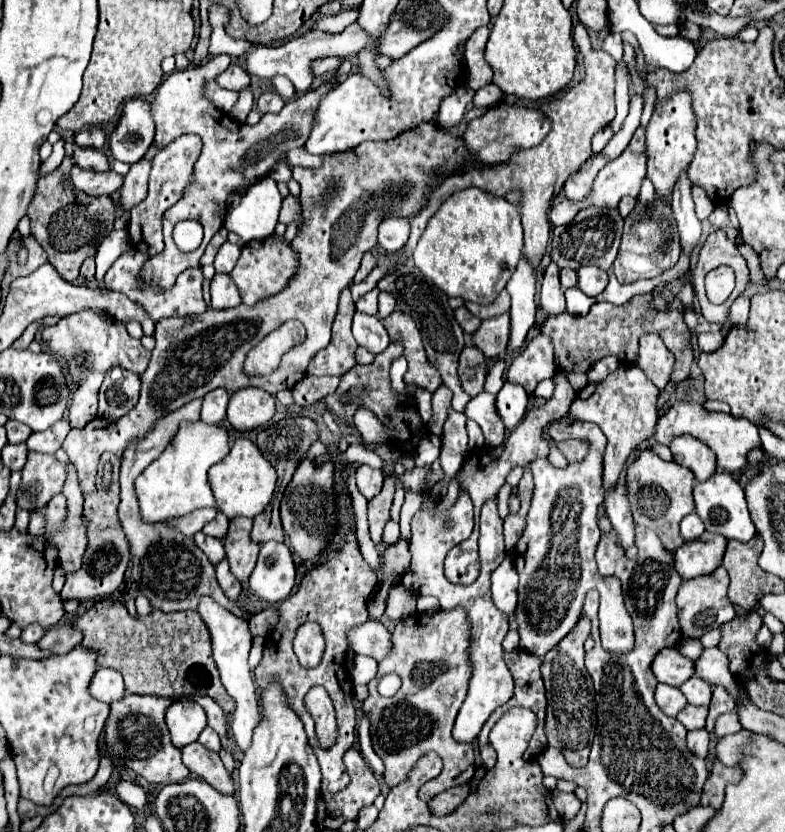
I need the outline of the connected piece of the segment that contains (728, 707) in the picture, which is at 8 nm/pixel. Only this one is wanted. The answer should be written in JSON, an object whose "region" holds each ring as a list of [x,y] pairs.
{"region":[[[714,688],[712,702],[710,702],[710,714],[708,714],[708,720],[706,720],[706,730],[712,732],[714,722],[718,720],[718,716],[722,716],[726,712],[732,712],[734,708],[736,708],[736,704],[730,698],[730,694],[726,694],[726,690],[722,690],[722,688]]]}

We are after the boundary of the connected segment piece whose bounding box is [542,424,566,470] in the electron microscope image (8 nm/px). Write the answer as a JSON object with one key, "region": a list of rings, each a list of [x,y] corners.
{"region":[[[550,424],[548,426],[544,426],[544,432],[542,432],[542,436],[544,436],[544,440],[550,444],[550,456],[548,456],[548,460],[550,460],[550,464],[554,466],[554,468],[564,468],[566,466],[566,460],[564,460],[564,454],[558,450],[558,446],[556,446],[556,440],[552,440],[550,438],[550,434],[548,434],[548,428],[550,428]]]}

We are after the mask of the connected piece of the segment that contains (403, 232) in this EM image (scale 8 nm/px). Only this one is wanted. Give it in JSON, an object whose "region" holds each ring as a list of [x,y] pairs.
{"region":[[[388,216],[382,220],[380,224],[380,232],[378,232],[378,246],[386,252],[396,252],[400,250],[410,234],[410,224],[406,218],[394,218]]]}

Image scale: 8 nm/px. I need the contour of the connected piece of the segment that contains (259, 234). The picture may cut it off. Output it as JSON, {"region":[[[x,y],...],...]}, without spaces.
{"region":[[[266,176],[250,186],[240,206],[226,214],[226,230],[236,232],[244,242],[266,240],[272,236],[282,208],[282,196],[276,188],[276,180]]]}

